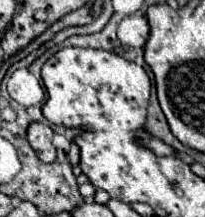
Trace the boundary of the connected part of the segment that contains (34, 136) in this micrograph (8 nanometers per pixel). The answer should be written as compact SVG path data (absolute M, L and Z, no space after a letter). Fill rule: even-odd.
M31 123L31 127L27 129L27 139L31 143L31 147L35 149L37 157L43 163L53 163L57 157L57 151L51 143L53 139L53 129L45 123Z

